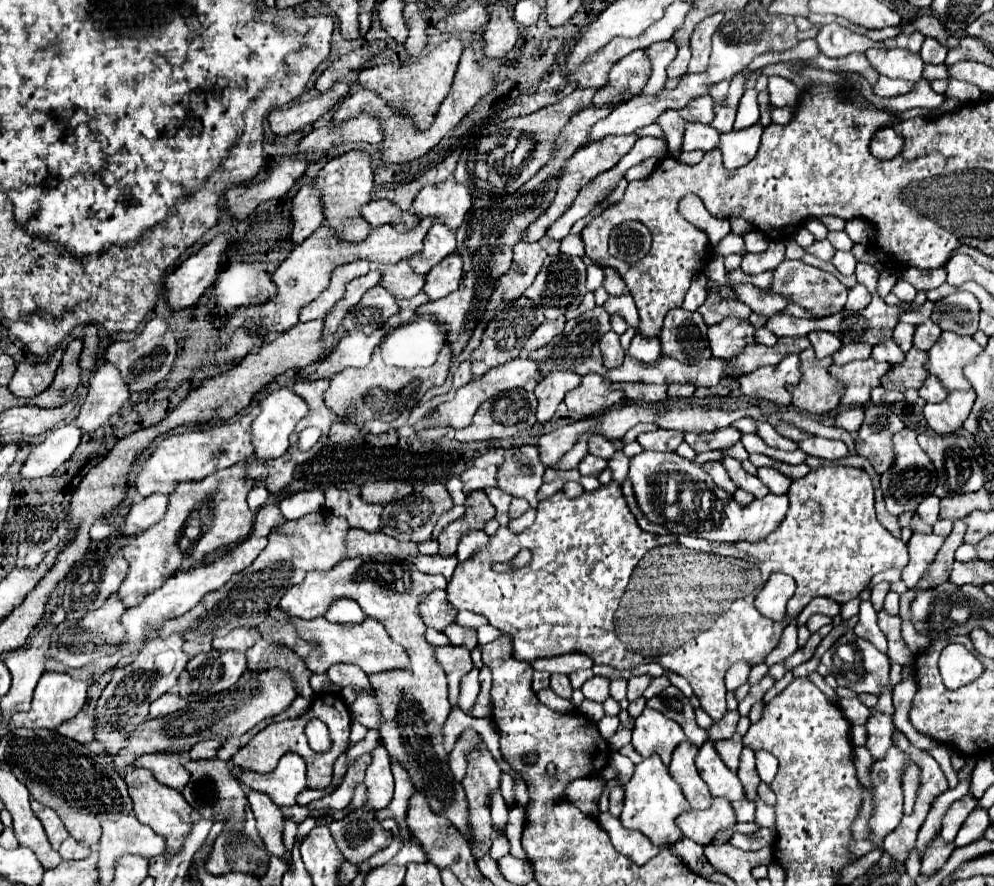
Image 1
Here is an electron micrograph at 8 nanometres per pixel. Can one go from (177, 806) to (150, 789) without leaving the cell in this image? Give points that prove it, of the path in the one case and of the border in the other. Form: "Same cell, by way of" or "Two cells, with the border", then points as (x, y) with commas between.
Same cell, by way of (162, 791)

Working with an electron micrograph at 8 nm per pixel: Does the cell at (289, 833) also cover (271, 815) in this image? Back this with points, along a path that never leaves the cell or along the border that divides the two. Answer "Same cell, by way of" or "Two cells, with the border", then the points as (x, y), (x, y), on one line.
Two cells, with the border (284, 818), (282, 842), (284, 848), (286, 849), (287, 856)

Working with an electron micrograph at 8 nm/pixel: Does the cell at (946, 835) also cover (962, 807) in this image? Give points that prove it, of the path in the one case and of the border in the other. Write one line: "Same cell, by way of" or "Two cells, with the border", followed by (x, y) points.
Same cell, by way of (951, 821)

